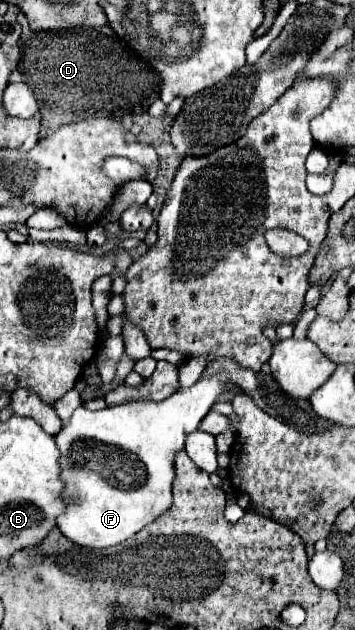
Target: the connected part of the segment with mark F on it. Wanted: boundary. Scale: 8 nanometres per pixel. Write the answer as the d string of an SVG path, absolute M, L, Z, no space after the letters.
M220 370L214 376L202 376L196 384L174 392L162 402L136 400L118 406L108 406L104 410L88 410L84 406L76 408L68 422L62 424L62 430L56 434L56 444L60 450L60 468L62 468L62 498L66 510L56 518L60 532L78 546L86 548L110 548L126 542L156 516L166 512L172 504L172 480L174 480L174 454L184 448L184 438L188 432L194 432L200 420L210 412L210 408L228 392L230 380L228 372Z

